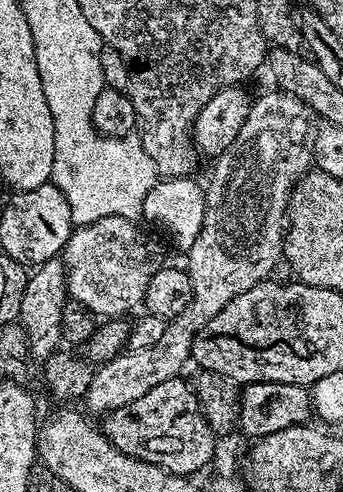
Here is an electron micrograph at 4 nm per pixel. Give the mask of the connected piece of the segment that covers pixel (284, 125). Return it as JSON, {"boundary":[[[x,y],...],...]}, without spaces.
{"boundary":[[[271,90],[265,96],[256,96],[252,102],[252,109],[250,110],[250,118],[246,118],[246,126],[242,126],[242,130],[238,130],[238,138],[234,138],[234,142],[230,142],[230,146],[223,152],[222,155],[215,157],[214,164],[216,169],[212,172],[212,181],[206,184],[206,195],[204,201],[206,202],[206,214],[202,218],[202,230],[198,234],[198,238],[194,242],[194,246],[187,249],[186,256],[188,256],[188,264],[186,263],[186,271],[190,282],[192,283],[192,297],[188,303],[188,309],[182,314],[178,314],[172,320],[168,321],[166,331],[162,333],[162,338],[158,338],[158,342],[154,342],[154,346],[146,346],[142,350],[125,350],[119,356],[115,356],[112,360],[107,360],[105,364],[99,365],[92,373],[92,381],[88,387],[88,394],[86,403],[88,403],[87,411],[100,412],[99,414],[107,414],[118,410],[122,406],[126,406],[130,402],[135,402],[137,398],[142,398],[142,394],[147,394],[148,391],[154,390],[154,386],[158,386],[161,382],[167,380],[175,380],[181,375],[180,372],[184,368],[184,363],[188,364],[191,357],[191,347],[194,346],[195,336],[200,330],[219,311],[223,310],[228,302],[235,295],[243,294],[250,287],[256,283],[261,283],[263,280],[269,279],[273,275],[272,272],[276,268],[276,263],[281,263],[282,253],[284,250],[284,234],[286,231],[286,221],[288,219],[288,199],[292,197],[292,190],[296,187],[298,181],[302,179],[310,171],[310,165],[313,163],[314,157],[310,147],[310,128],[308,132],[308,116],[310,117],[310,110],[299,100],[296,96],[291,96],[288,92],[281,92],[279,90]]]}

